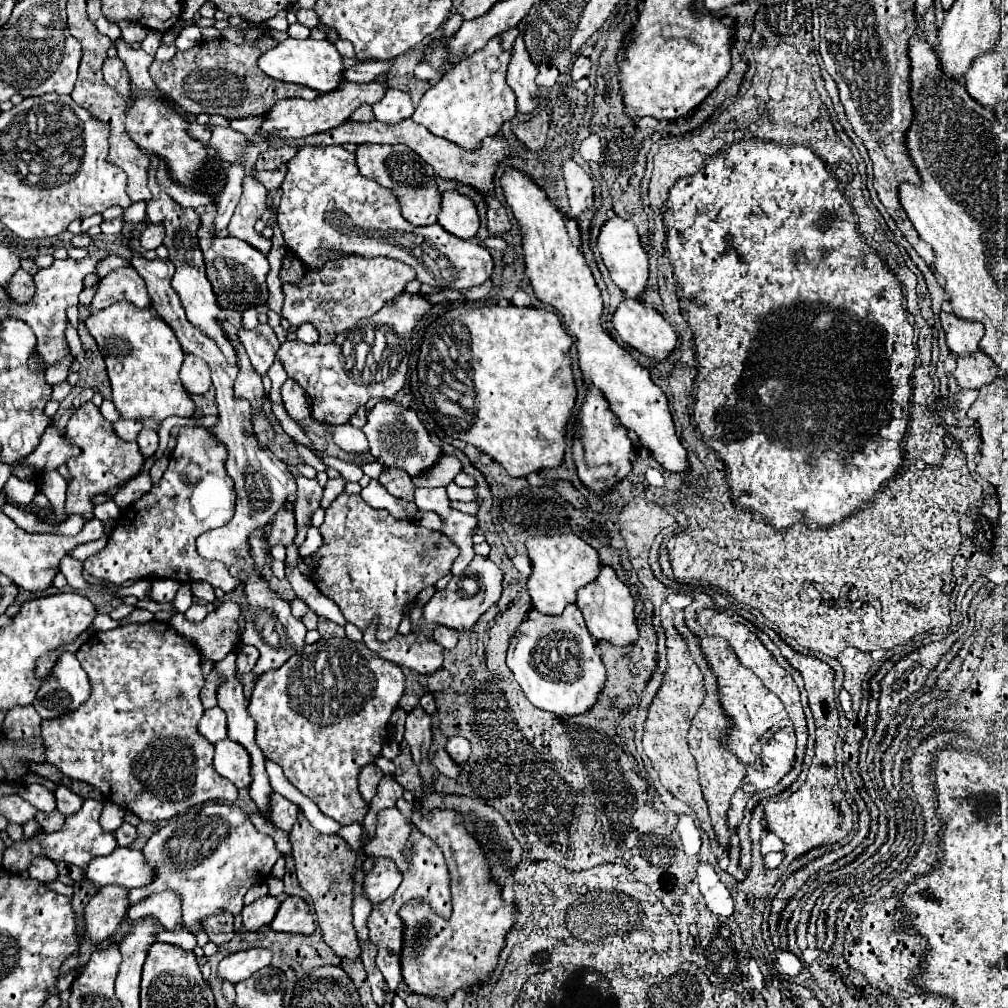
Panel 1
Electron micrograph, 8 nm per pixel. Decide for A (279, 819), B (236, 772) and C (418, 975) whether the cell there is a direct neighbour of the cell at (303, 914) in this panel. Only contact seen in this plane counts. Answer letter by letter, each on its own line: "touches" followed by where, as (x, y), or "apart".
A: apart
B: apart
C: apart

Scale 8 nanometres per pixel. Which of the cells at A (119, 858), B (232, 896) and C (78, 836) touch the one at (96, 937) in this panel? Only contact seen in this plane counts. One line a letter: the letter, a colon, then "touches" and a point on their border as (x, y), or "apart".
A: touches (115, 884)
B: touches (126, 898)
C: apart

